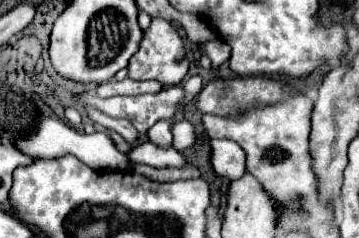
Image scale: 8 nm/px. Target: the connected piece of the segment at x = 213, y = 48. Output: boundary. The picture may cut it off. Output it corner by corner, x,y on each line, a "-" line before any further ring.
223,39
207,41
207,43
203,43
203,49
213,59
213,69
217,69
221,63
225,63
229,59
229,53
231,53
231,47

